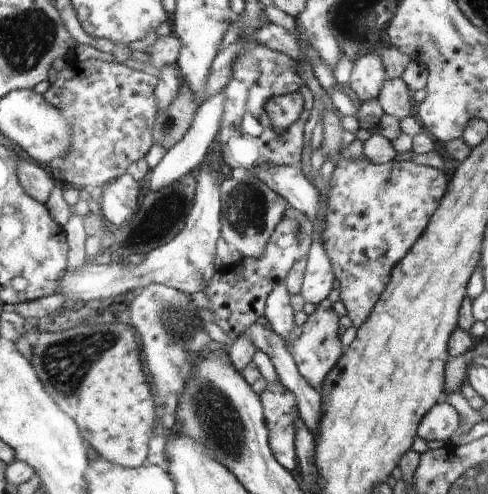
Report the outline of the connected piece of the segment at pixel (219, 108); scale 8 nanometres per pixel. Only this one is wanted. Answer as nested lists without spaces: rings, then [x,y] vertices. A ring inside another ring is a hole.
[[[220,91],[211,99],[206,99],[199,105],[199,110],[196,111],[191,127],[186,131],[186,134],[172,148],[166,151],[162,160],[151,170],[150,190],[159,191],[161,188],[171,185],[172,182],[183,177],[187,172],[195,169],[196,166],[203,162],[204,158],[215,146],[215,138],[218,134],[223,113],[224,97],[223,91]]]

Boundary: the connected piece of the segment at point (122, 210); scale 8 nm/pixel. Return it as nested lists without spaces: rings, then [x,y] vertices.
[[[126,172],[104,184],[101,196],[101,214],[116,226],[124,226],[132,220],[140,196],[140,184]]]

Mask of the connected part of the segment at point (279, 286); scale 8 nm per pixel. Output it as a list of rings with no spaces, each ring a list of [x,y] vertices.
[[[284,281],[277,282],[267,296],[265,313],[263,314],[272,330],[279,334],[287,343],[296,338],[290,336],[296,325],[294,324],[294,310],[290,302],[291,296]]]

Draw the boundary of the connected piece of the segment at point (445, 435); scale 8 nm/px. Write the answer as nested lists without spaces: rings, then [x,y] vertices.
[[[446,402],[435,404],[420,421],[418,436],[427,442],[430,440],[443,440],[449,443],[449,439],[461,425],[458,411]]]

